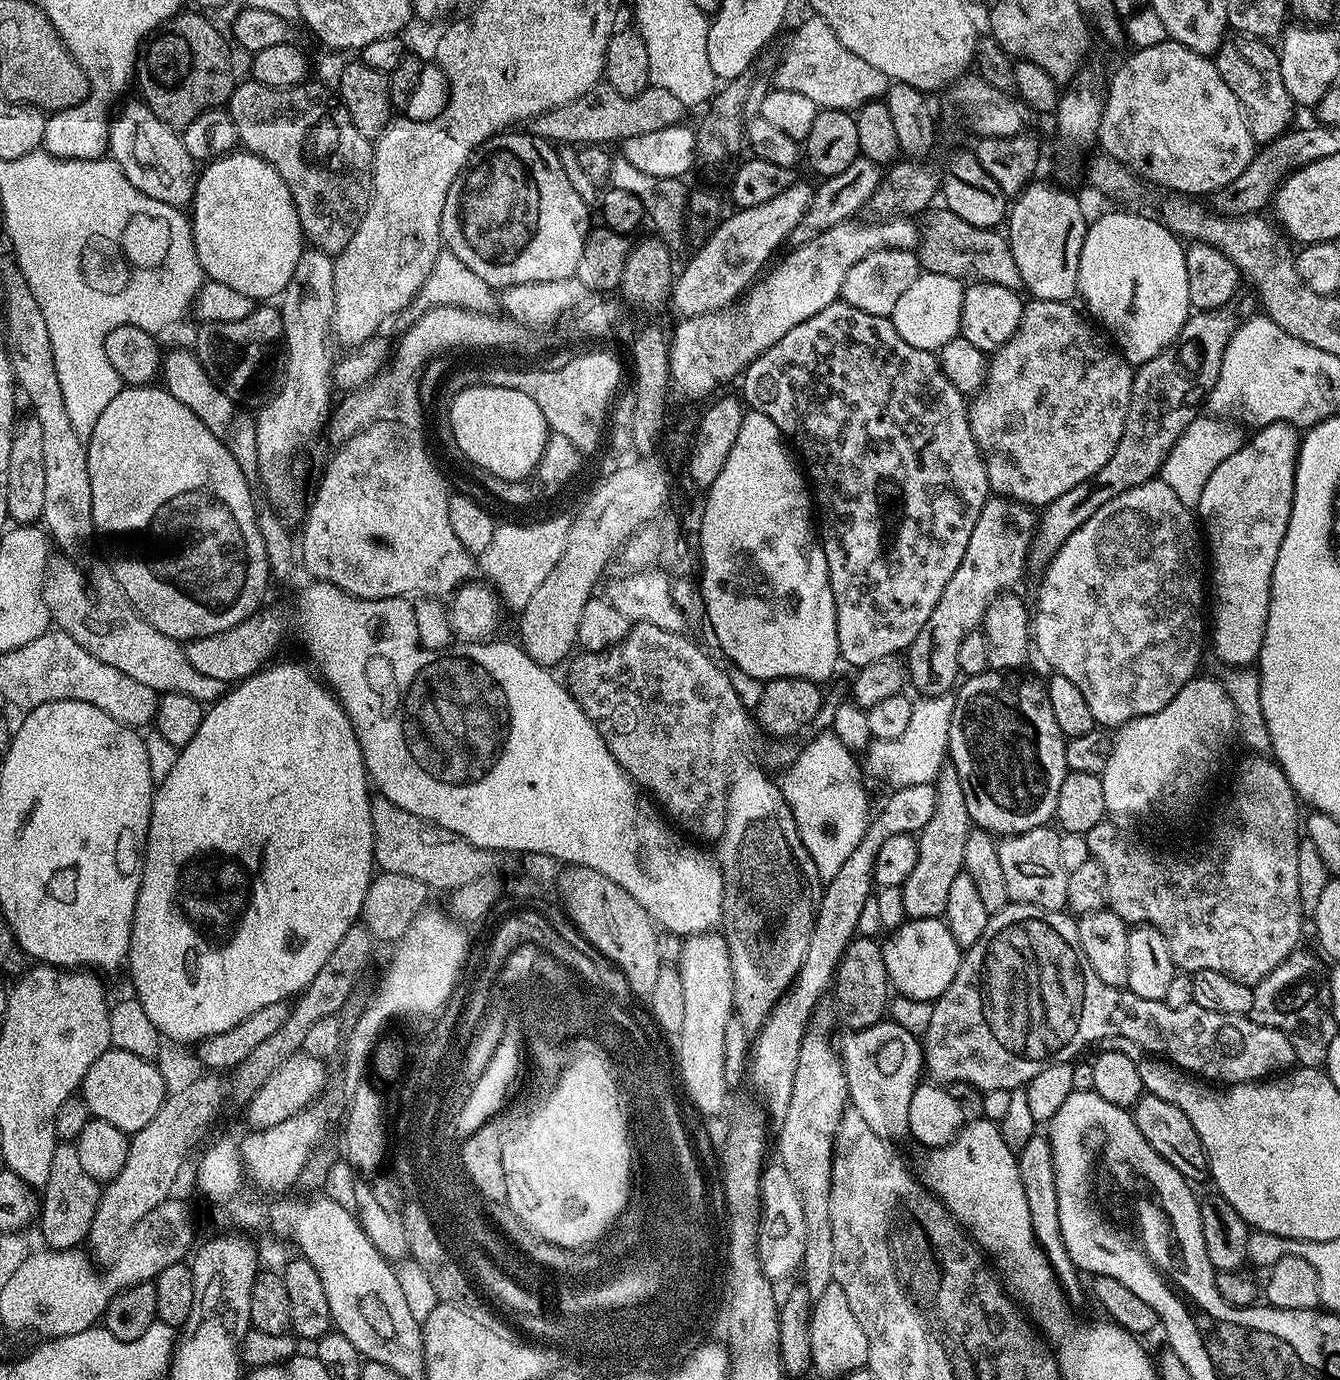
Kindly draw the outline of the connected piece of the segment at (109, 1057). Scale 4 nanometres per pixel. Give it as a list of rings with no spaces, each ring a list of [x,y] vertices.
[[[114,1047],[86,1070],[86,1078],[80,1083],[78,1092],[95,1119],[110,1122],[110,1126],[118,1126],[118,1130],[129,1134],[142,1130],[142,1126],[158,1114],[166,1095],[162,1074],[153,1061]]]

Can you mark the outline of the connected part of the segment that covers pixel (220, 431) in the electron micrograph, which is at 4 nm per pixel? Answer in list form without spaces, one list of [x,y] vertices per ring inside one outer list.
[[[191,347],[176,348],[173,352],[165,351],[162,356],[162,384],[168,389],[182,406],[187,406],[198,414],[198,422],[234,454],[234,462],[246,474],[249,484],[256,486],[261,483],[260,467],[258,466],[258,430],[256,429],[255,415],[247,407],[231,400],[223,390],[206,374],[202,362],[196,357]]]

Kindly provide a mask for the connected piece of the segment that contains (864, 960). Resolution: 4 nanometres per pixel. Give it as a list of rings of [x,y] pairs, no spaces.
[[[853,938],[836,967],[834,994],[836,1008],[844,1019],[845,1029],[869,1028],[885,1019],[890,1003],[890,985],[886,974],[884,949],[875,939]]]

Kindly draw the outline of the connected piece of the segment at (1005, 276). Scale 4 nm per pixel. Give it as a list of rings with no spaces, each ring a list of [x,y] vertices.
[[[936,206],[923,213],[922,239],[918,245],[918,259],[921,269],[934,274],[946,274],[959,278],[971,278],[976,282],[997,284],[1006,288],[1021,287],[1018,262],[1014,262],[1012,247],[999,231],[990,228],[970,226],[962,222],[946,206]]]

